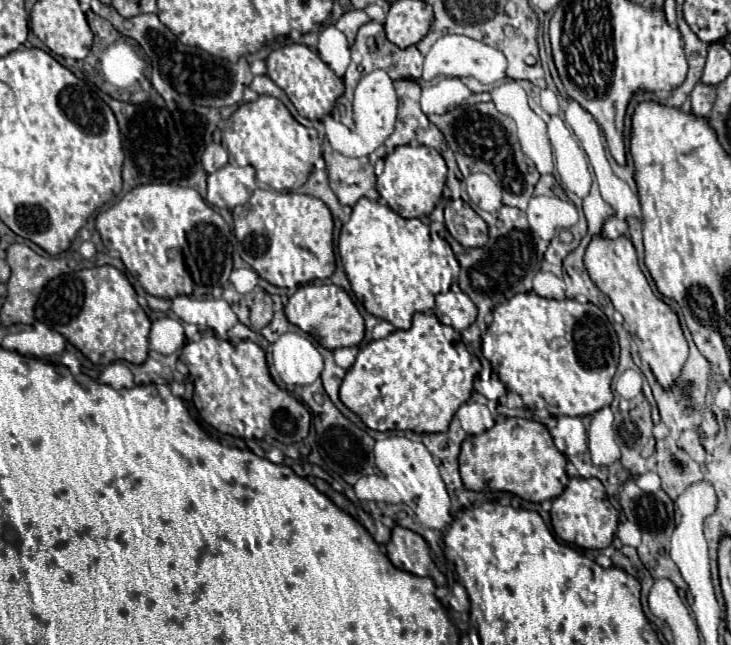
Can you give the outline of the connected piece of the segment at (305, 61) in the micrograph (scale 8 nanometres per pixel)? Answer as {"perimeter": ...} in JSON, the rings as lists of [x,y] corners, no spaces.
{"perimeter":[[[289,44],[269,54],[267,62],[267,76],[289,96],[297,112],[309,120],[321,120],[323,116],[331,114],[335,100],[345,92],[343,80],[319,58],[317,52],[303,44]]]}

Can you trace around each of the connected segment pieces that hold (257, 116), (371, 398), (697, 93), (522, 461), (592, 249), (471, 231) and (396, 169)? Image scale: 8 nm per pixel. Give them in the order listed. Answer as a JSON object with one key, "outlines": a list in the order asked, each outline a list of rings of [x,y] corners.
{"outlines":[[[[259,96],[255,102],[241,104],[225,124],[223,144],[227,146],[229,154],[235,158],[235,162],[239,166],[247,166],[247,164],[253,166],[257,170],[257,182],[261,182],[273,190],[297,190],[299,186],[303,186],[307,182],[311,170],[314,169],[314,162],[322,157],[321,144],[316,130],[299,124],[291,116],[287,106],[273,96]]],[[[415,314],[409,330],[395,330],[387,338],[373,340],[359,348],[355,364],[343,378],[341,402],[355,412],[363,424],[379,432],[445,432],[457,408],[471,398],[473,380],[481,370],[479,358],[461,342],[461,334],[437,320],[435,314]]],[[[699,82],[691,92],[691,110],[695,116],[709,116],[715,102],[715,86]]],[[[501,418],[495,422],[495,426],[479,436],[467,436],[461,444],[459,452],[459,472],[463,486],[473,492],[483,492],[483,490],[495,490],[495,492],[511,492],[523,500],[529,502],[543,502],[543,500],[553,500],[557,498],[567,482],[569,476],[565,472],[567,458],[555,448],[553,438],[549,430],[535,420],[523,420],[523,418]]],[[[603,234],[593,236],[585,250],[583,264],[595,286],[603,294],[607,294],[615,310],[623,314],[629,334],[637,338],[641,360],[651,366],[659,384],[663,388],[669,388],[669,384],[673,384],[673,380],[677,380],[677,376],[681,374],[681,368],[687,360],[687,340],[683,336],[677,312],[651,290],[645,274],[639,268],[637,252],[629,236],[619,236],[615,240],[605,238]]],[[[461,198],[447,202],[445,226],[461,246],[477,248],[487,244],[485,220],[479,214],[475,214],[475,210],[469,204],[465,204]]],[[[397,146],[393,154],[385,158],[385,170],[377,178],[377,192],[383,200],[387,200],[389,208],[393,208],[403,218],[423,218],[429,216],[435,204],[441,198],[443,186],[447,178],[447,166],[443,156],[427,146]]]]}

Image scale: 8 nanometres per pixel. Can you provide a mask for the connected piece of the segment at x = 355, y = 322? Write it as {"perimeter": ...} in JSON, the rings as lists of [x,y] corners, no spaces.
{"perimeter":[[[335,284],[299,286],[297,292],[285,304],[285,316],[291,324],[299,326],[303,332],[319,336],[315,340],[327,350],[335,350],[343,346],[357,346],[363,340],[365,326],[363,326],[363,318],[359,310],[349,298],[349,294]]]}

